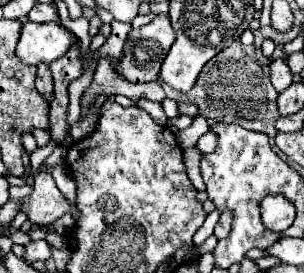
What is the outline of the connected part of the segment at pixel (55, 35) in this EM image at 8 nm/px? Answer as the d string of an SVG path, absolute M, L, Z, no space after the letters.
M25 21L21 29L21 39L17 43L17 57L27 65L53 63L63 57L77 37L57 23L33 23Z

